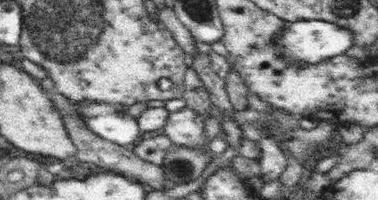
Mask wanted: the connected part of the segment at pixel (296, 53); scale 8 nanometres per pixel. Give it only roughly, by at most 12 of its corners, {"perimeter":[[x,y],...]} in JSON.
{"perimeter":[[296,21],[278,37],[282,57],[308,67],[342,57],[354,33]]}

